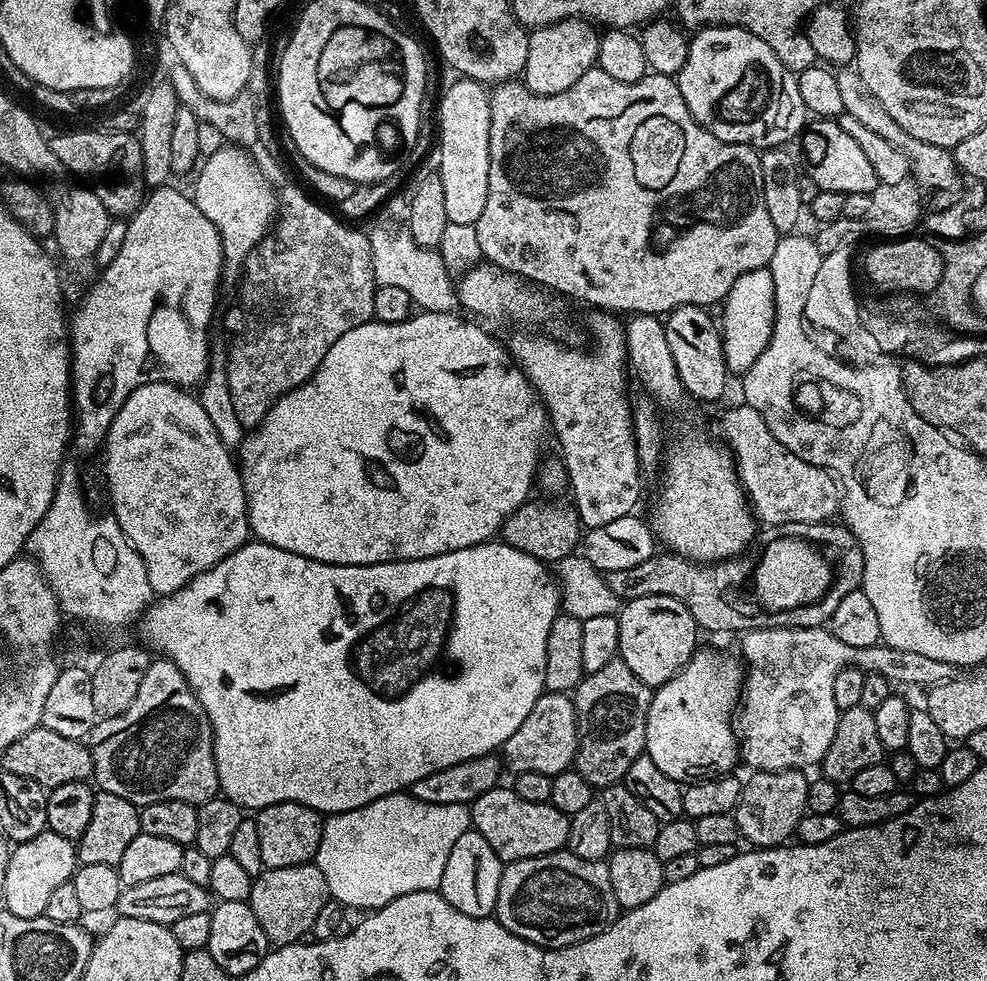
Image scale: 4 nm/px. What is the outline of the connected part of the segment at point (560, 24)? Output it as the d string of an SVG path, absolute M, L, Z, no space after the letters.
M583 18L559 20L541 28L531 29L528 49L526 50L526 66L522 73L522 83L539 96L562 94L562 90L570 90L570 86L574 86L574 82L578 82L578 78L582 78L582 74L586 74L586 70L590 70L596 64L601 33L599 31L595 32L595 30L597 31L589 21Z

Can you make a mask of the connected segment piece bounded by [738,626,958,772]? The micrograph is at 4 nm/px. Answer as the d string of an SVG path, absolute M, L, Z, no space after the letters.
M827 627L818 628L754 628L751 632L743 633L739 637L740 652L744 655L743 663L746 665L746 671L742 676L742 688L744 684L744 705L738 710L738 743L740 745L740 755L743 763L749 764L749 769L758 772L785 772L791 768L797 770L808 770L811 764L819 765L823 761L826 750L830 750L830 742L834 742L834 730L838 730L838 722L840 721L840 713L842 709L834 702L834 678L838 678L838 674L843 668L861 668L865 674L873 672L874 674L882 674L892 681L893 685L913 684L916 688L927 690L935 688L938 684L945 684L947 680L957 679L958 669L955 664L950 662L938 662L938 658L926 658L922 654L918 654L911 650L898 650L897 648L889 648L887 644L881 642L874 646L862 646L855 648L854 646L846 646L846 642L838 642L838 638L834 638L834 634Z

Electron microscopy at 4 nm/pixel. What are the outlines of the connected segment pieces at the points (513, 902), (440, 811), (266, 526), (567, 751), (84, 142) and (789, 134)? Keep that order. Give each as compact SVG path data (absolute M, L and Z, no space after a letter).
M561 850L504 864L494 918L526 942L540 948L565 948L602 934L621 915L604 860L587 861Z
M407 791L378 798L358 810L331 813L324 821L322 842L318 842L315 864L326 878L328 895L348 908L375 910L394 902L402 894L434 892L442 882L446 858L454 842L472 828L472 814L467 804L431 804L414 798Z
M420 310L409 315L408 319L402 322L386 322L373 318L369 324L354 326L354 330L346 330L346 334L342 334L342 338L338 338L338 342L334 342L334 346L330 346L330 350L326 350L322 362L314 370L311 378L302 386L298 386L294 390L290 390L285 396L280 397L274 407L266 414L263 424L258 428L251 429L245 435L244 443L238 449L238 467L244 483L246 502L248 503L248 526L251 535L259 543L278 546L282 550L302 554L302 558L310 558L327 564L385 564L391 560L421 560L422 558L430 558L438 554L469 548L475 544L489 543L495 537L492 535L495 532L497 535L503 529L506 518L510 518L510 514L514 514L514 510L518 510L523 504L529 503L531 496L528 495L532 492L532 484L534 488L537 483L538 469L542 463L540 451L544 448L544 439L547 436L549 439L550 436L548 409L544 407L540 397L536 395L536 390L526 378L526 374L516 365L516 361L513 360L512 353L508 351L507 347L503 343L499 344L486 329L471 324L471 322L476 322L471 319L468 319L469 321L463 320L463 318L468 319L456 312L425 312Z
M545 691L543 696L534 702L534 710L526 714L526 722L510 734L504 743L502 760L513 768L513 773L537 772L554 777L560 772L569 771L576 759L576 747L580 745L576 719L576 705L571 695L562 692Z
M128 131L60 132L50 140L54 155L65 173L92 189L113 217L128 218L140 207L145 195L140 141Z
M705 26L689 39L686 66L678 74L678 83L690 114L714 138L727 144L749 144L754 149L767 150L787 145L787 140L795 141L806 127L796 77L797 73L784 68L778 54L754 33L735 26Z

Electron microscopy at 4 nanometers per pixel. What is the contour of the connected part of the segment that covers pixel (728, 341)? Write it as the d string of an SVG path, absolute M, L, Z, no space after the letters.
M769 267L750 270L730 286L722 301L724 324L722 320L722 339L724 357L729 373L743 374L750 370L758 356L766 349L775 326L774 278Z

